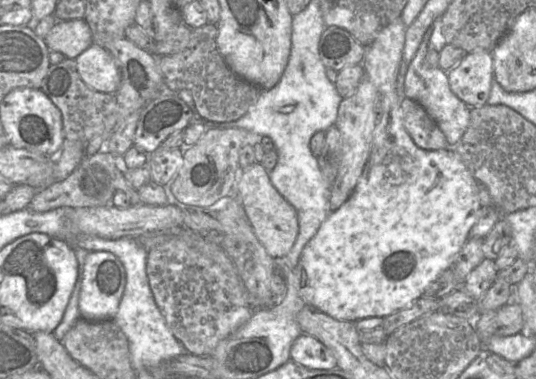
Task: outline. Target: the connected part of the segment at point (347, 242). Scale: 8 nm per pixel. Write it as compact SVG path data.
M401 17L382 28L373 43L366 46L362 66L365 76L375 85L379 93L379 105L382 115L378 119L373 132L371 153L359 181L348 200L337 210L331 211L321 224L317 233L303 248L297 265L290 271L290 283L295 286L298 295L305 301L306 306L328 314L329 316L346 321L356 321L367 317L385 317L404 308L415 299L422 296L424 290L439 276L440 273L451 268L456 255L469 239L469 231L477 220L477 213L481 208L479 200L480 184L466 167L462 159L451 147L440 150L425 150L418 147L403 123L401 102L403 98L397 92L397 76L402 62L405 46L406 26Z

